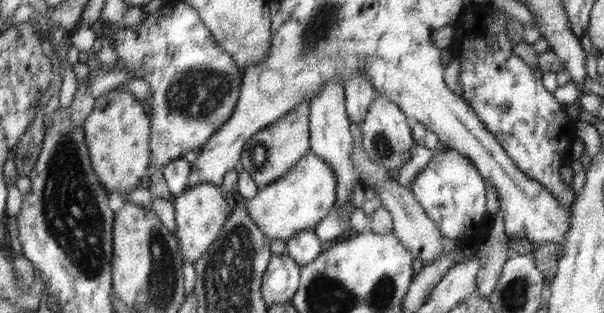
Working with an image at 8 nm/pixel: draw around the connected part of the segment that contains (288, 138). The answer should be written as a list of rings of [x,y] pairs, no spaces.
[[[305,101],[301,103],[297,111],[293,111],[290,115],[278,120],[277,123],[255,133],[248,140],[242,152],[240,166],[247,171],[258,187],[267,187],[292,171],[300,160],[309,154],[310,149],[310,101]]]

